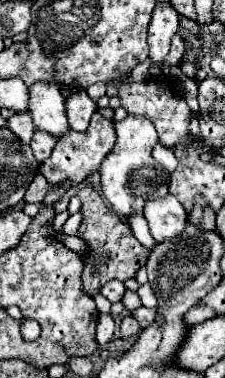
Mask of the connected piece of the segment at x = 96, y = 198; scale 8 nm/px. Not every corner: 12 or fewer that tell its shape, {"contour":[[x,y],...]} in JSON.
{"contour":[[83,187],[83,291],[131,279],[149,251],[95,187]]}

